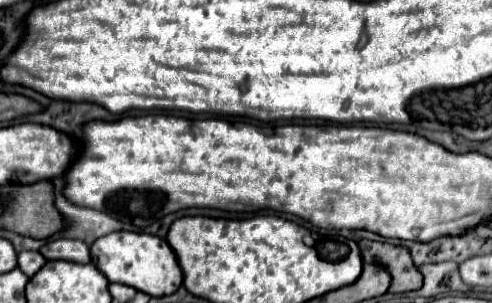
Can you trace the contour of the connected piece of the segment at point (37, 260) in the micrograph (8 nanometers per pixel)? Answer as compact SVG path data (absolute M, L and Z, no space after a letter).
M23 250L19 252L19 268L21 272L25 272L29 278L45 264L45 258L39 254L39 252L29 252L29 250Z

